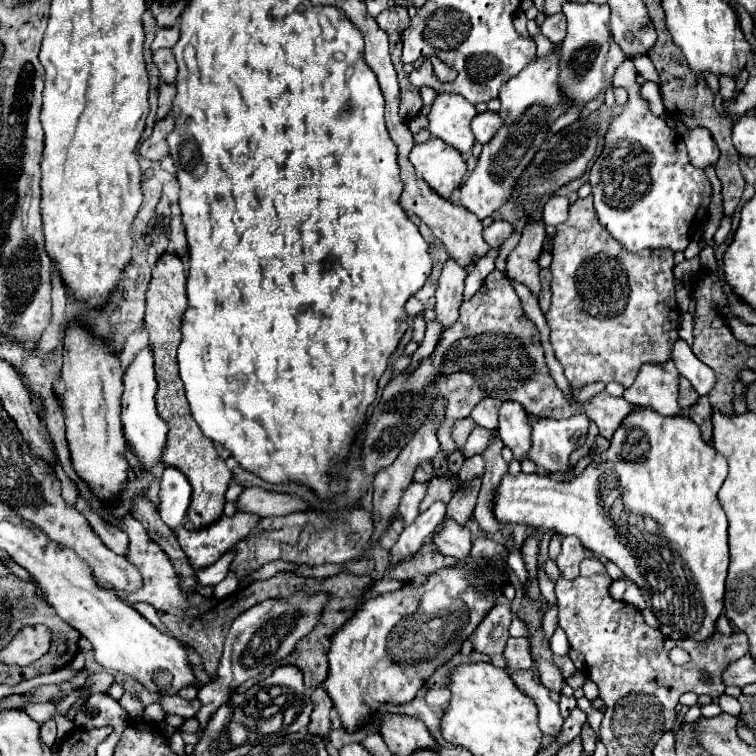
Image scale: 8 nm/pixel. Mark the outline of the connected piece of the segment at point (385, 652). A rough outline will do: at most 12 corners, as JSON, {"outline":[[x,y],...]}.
{"outline":[[456,564],[374,596],[324,688],[346,732],[414,700],[494,606]]}

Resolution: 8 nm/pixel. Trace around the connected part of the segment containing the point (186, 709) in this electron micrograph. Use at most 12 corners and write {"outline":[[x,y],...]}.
{"outline":[[164,696],[166,714],[194,718],[200,710],[200,700],[180,696]]}

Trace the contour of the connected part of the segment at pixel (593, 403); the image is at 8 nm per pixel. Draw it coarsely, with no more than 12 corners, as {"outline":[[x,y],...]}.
{"outline":[[600,392],[582,412],[608,440],[632,408]]}

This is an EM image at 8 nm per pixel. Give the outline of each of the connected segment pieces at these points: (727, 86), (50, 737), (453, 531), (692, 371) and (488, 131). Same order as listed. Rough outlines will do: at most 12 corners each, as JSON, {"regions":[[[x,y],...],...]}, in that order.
{"regions":[[[720,76],[720,94],[730,102],[736,92],[736,80],[732,76]],[[48,720],[40,726],[46,746],[54,746],[56,722]],[[454,520],[432,540],[446,556],[460,562],[470,554],[470,530]],[[676,340],[672,358],[700,396],[716,384],[712,368],[704,366],[684,340]],[[490,110],[472,120],[474,136],[488,144],[500,126],[500,116]]]}

